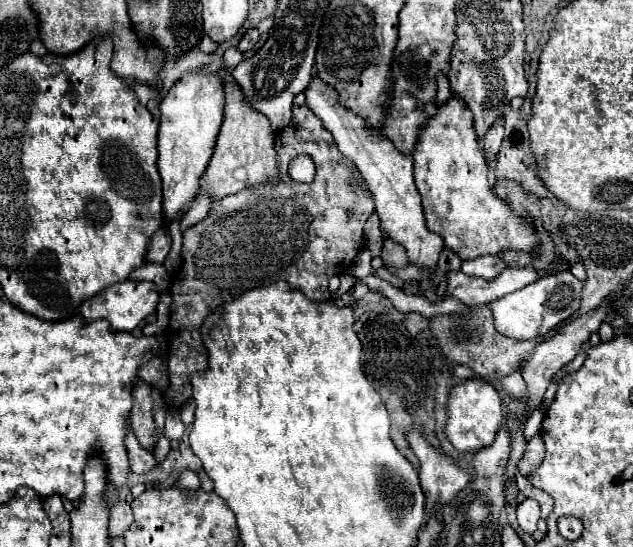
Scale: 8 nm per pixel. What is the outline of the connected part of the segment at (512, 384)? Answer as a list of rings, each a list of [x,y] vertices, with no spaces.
[[[518,371],[502,378],[500,384],[508,393],[524,394],[526,391],[526,383]]]

